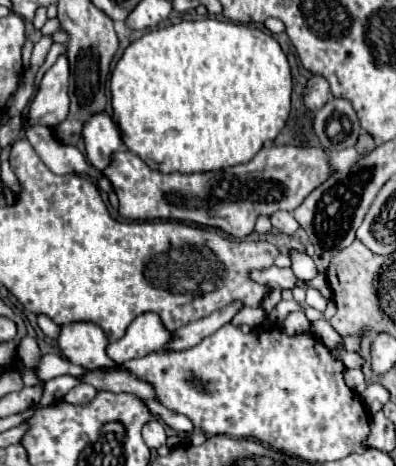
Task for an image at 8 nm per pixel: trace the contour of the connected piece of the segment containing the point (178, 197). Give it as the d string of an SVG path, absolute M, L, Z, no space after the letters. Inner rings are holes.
M273 145L263 147L249 163L209 173L159 173L131 151L115 151L103 175L113 183L119 197L119 215L131 221L183 221L217 227L241 239L253 233L259 215L293 211L303 199L333 175L329 155L321 147Z

